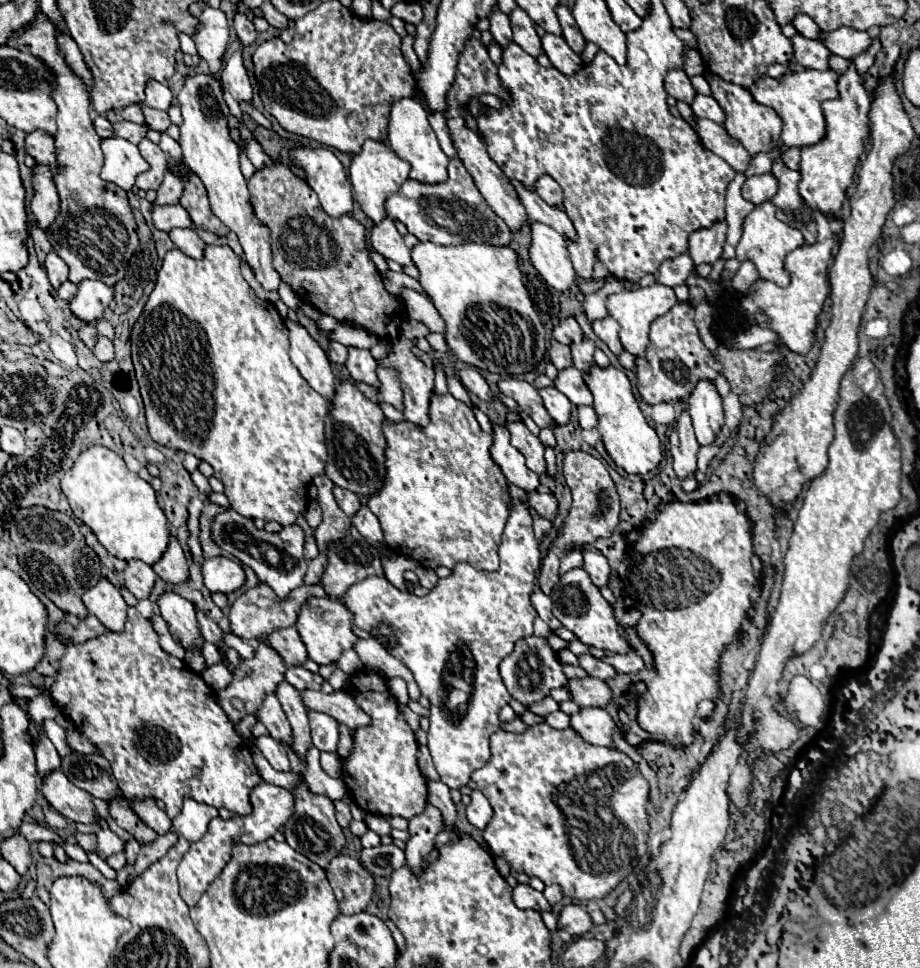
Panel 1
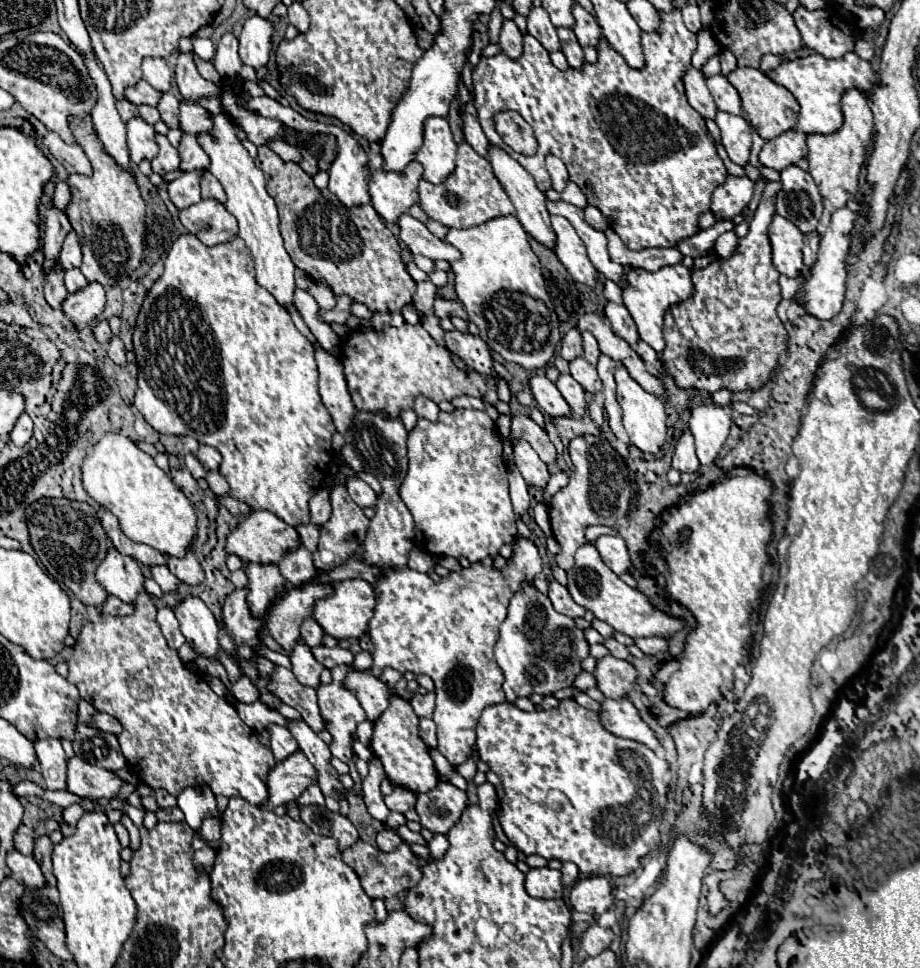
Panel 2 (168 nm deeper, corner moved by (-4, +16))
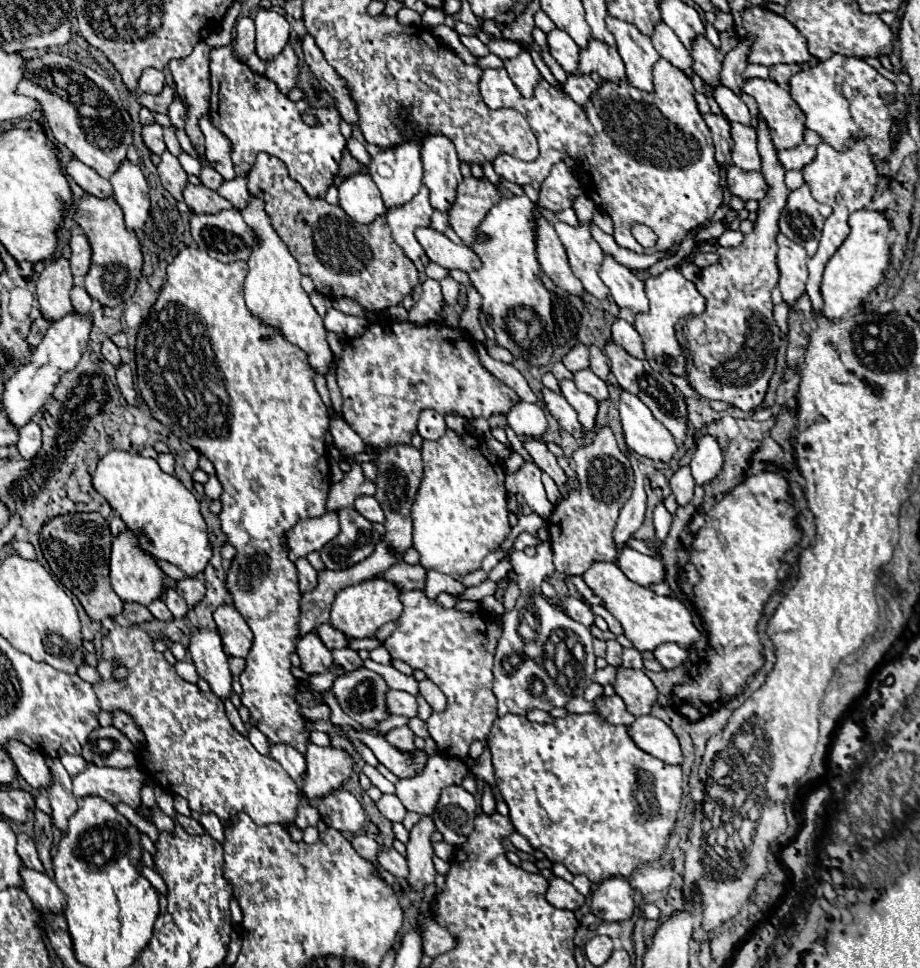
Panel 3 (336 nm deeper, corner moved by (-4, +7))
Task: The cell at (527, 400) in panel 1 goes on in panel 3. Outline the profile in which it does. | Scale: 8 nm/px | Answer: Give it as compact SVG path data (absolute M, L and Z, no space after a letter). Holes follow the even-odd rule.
M542 389L542 399L544 399L548 411L554 415L554 419L560 423L562 429L566 429L576 439L580 439L584 435L584 429L578 421L578 413L574 411L574 407L562 395L558 395L550 389Z

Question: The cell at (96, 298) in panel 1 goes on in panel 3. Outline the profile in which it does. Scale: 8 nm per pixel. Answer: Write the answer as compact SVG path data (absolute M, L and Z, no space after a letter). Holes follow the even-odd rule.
M68 313L60 321L54 321L48 333L44 335L42 343L32 351L30 359L24 365L20 365L20 369L6 381L2 409L6 411L14 427L18 429L24 427L32 419L32 415L36 415L40 407L48 401L54 387L60 383L60 377L76 367L76 363L82 357L82 351L86 349L90 327L92 327L90 317L84 317L78 313Z

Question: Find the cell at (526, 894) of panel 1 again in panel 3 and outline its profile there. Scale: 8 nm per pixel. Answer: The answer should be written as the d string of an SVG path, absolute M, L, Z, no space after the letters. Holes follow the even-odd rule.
M556 877L550 881L550 887L548 887L548 893L546 893L546 899L554 905L554 907L560 907L560 909L578 909L586 903L586 897L580 895L572 883Z

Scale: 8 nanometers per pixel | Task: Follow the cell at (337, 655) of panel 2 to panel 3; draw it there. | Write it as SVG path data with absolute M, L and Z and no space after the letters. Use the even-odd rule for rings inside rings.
M346 647L346 649L336 649L336 651L332 651L332 653L334 653L334 663L340 663L346 671L354 671L354 669L358 669L358 667L362 665L360 655L358 655L354 649L350 649L350 647Z

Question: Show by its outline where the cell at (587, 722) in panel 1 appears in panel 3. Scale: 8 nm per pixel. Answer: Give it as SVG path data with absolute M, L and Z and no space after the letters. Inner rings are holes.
M652 715L636 717L634 725L630 725L630 737L640 749L658 757L660 761L668 765L682 765L682 751L678 737L664 721Z

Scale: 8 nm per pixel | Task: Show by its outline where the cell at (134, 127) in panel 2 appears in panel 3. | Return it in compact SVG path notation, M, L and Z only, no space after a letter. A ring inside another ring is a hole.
M158 123L146 125L146 127L142 129L144 143L148 145L148 149L150 149L152 153L158 153L158 155L164 153L164 139L162 139L162 133L164 133L164 129L162 129Z

